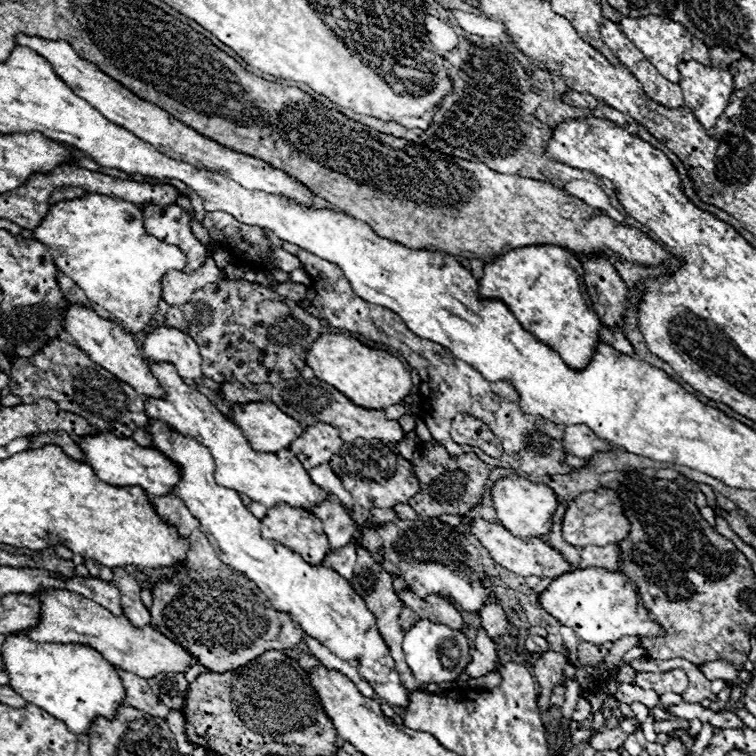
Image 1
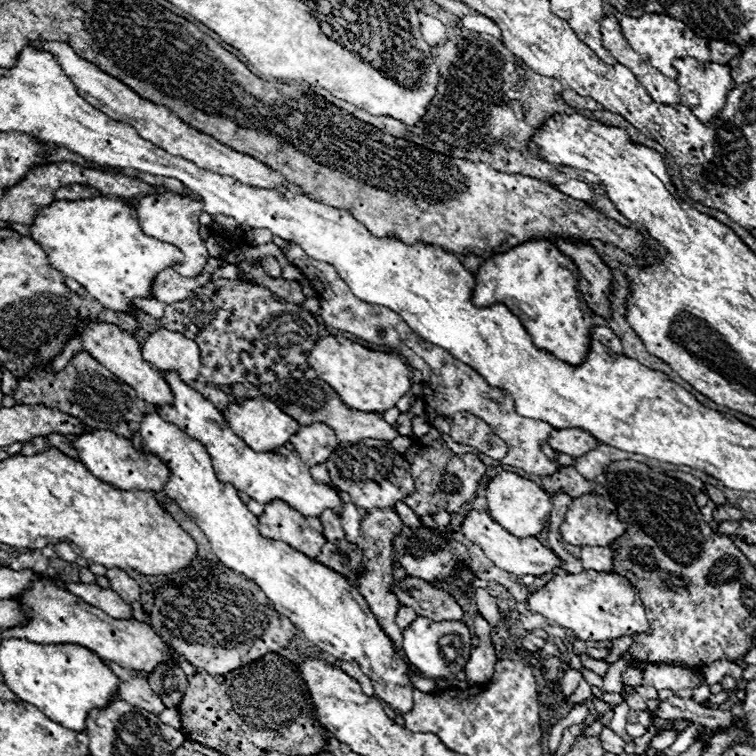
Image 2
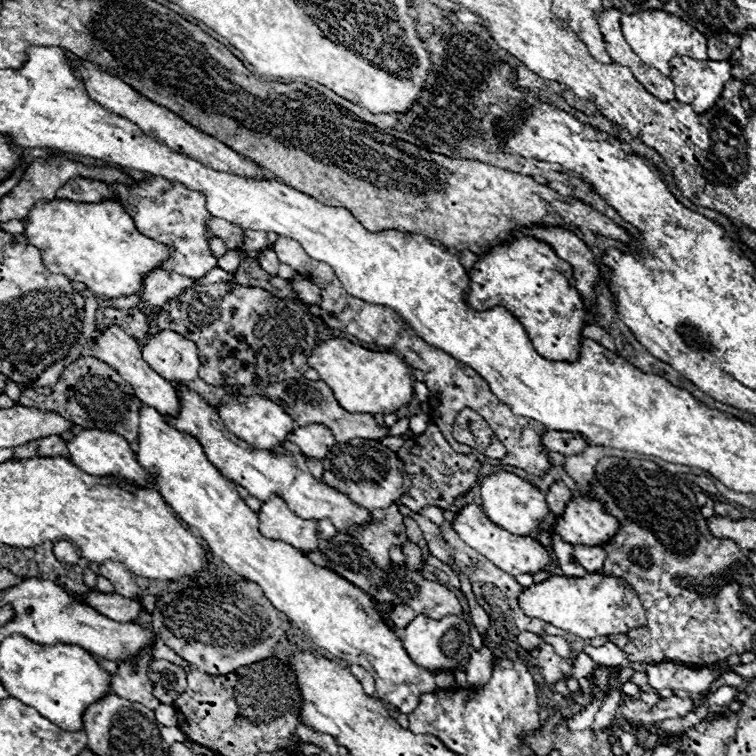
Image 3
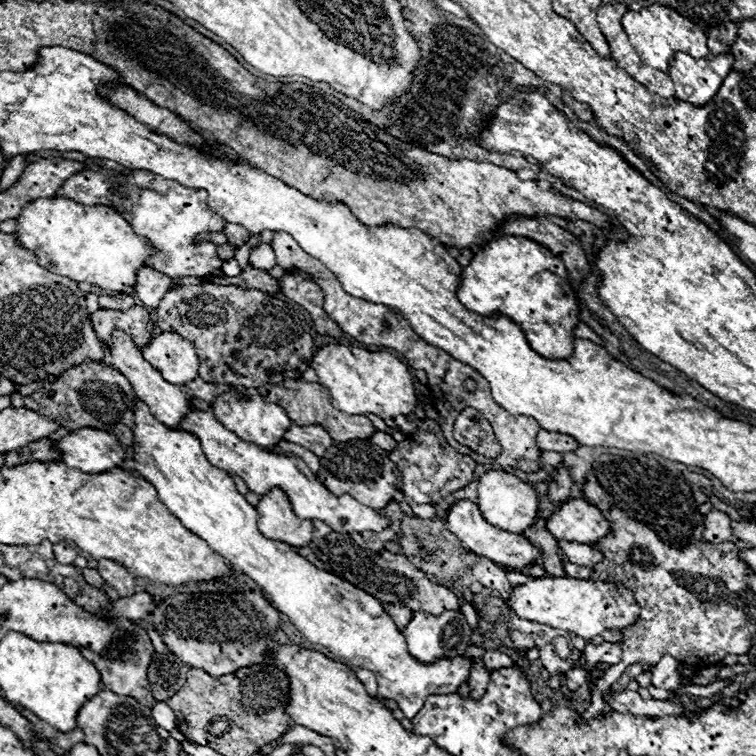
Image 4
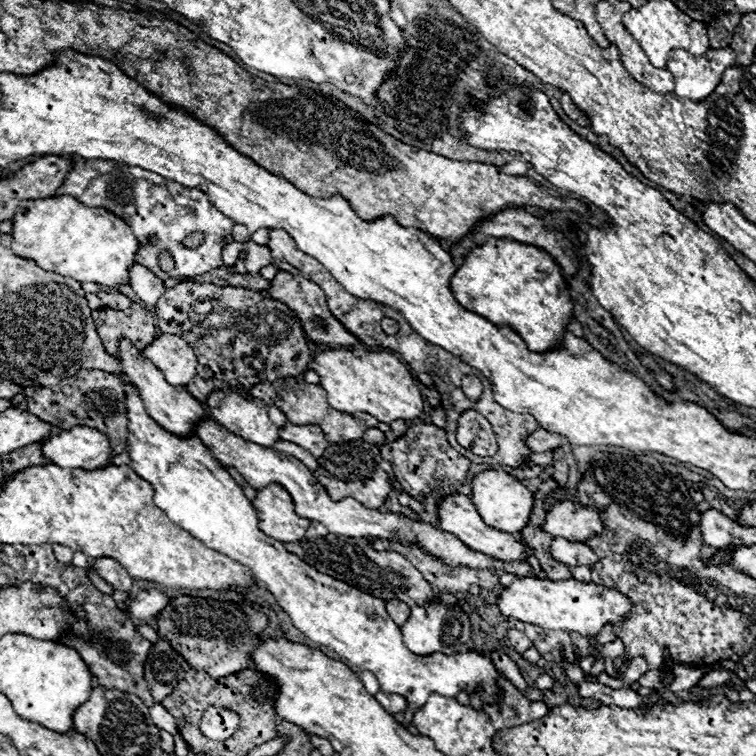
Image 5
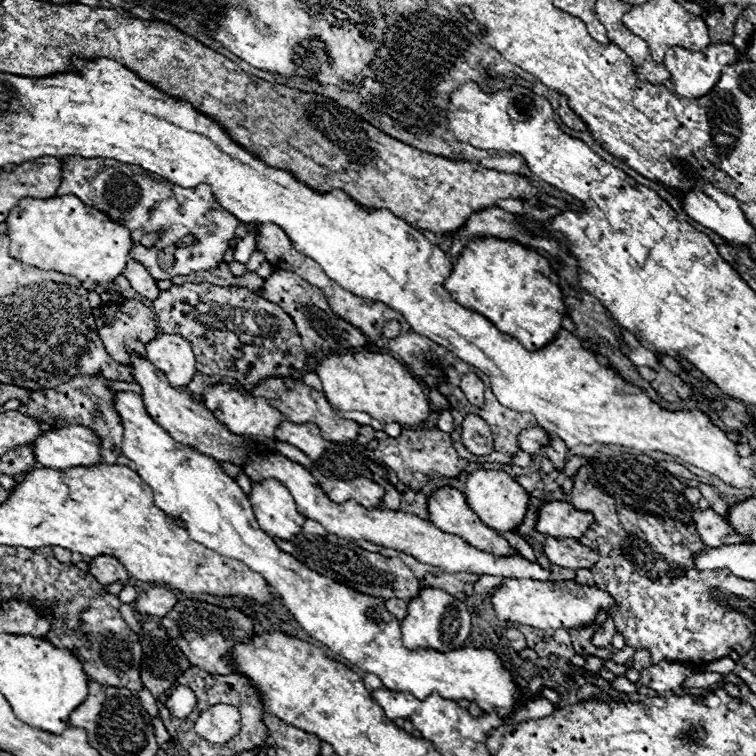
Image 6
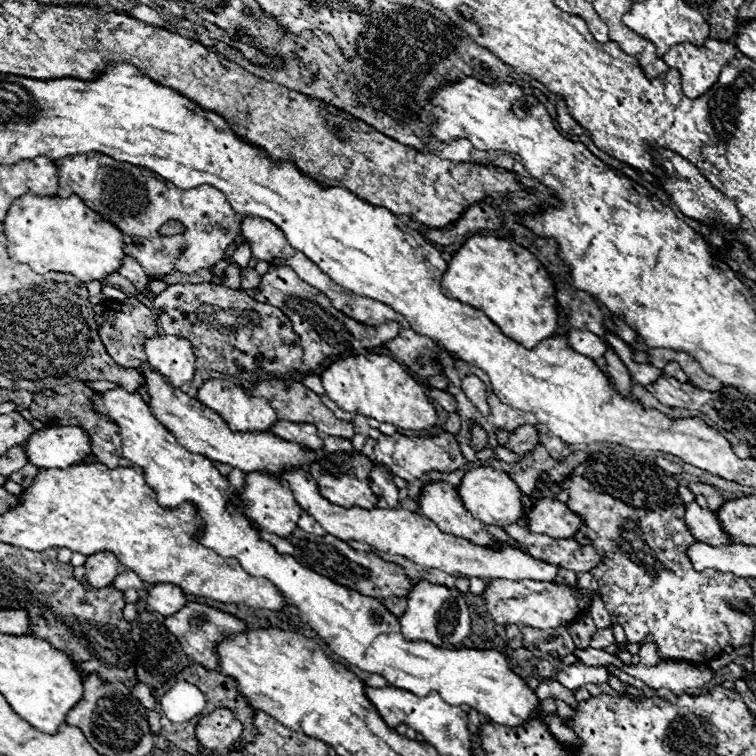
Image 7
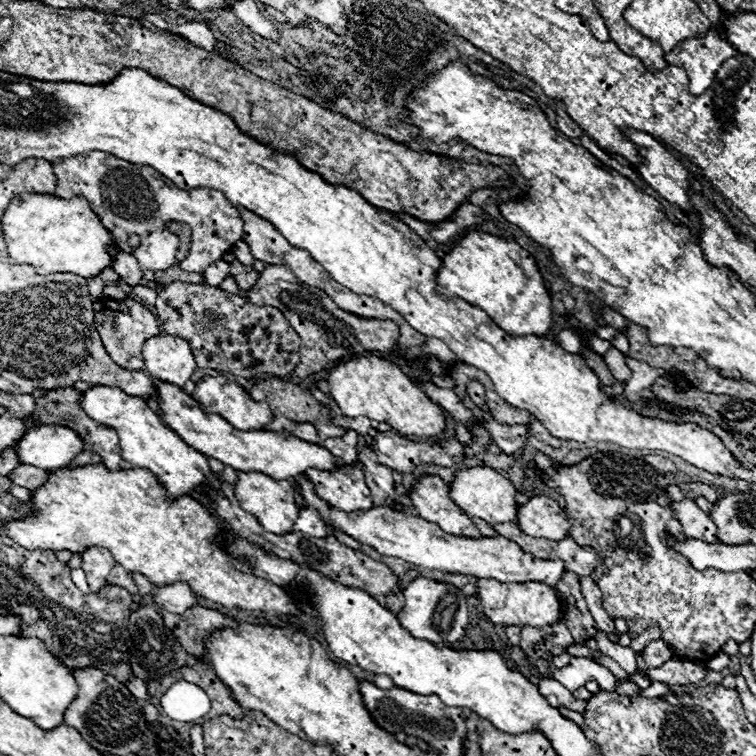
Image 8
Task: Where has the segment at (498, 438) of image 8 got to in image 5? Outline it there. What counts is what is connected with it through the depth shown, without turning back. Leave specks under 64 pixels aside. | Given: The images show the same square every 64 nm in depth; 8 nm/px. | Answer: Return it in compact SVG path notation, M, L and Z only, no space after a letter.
M538 428L536 434L528 436L528 446L534 452L546 452L546 450L556 450L556 448L568 448L568 440L560 434L548 434L548 430Z

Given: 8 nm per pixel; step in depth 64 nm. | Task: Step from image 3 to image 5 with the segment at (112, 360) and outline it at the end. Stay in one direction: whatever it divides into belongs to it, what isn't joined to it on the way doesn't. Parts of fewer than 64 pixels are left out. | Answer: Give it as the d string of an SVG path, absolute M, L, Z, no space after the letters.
M122 338L118 344L118 362L120 362L120 370L128 376L130 384L134 384L138 396L142 398L146 412L168 432L174 432L178 436L192 436L192 426L198 422L198 418L202 418L206 412L200 406L200 402L196 398L192 398L184 388L176 388L172 384L168 384L164 380L164 374L160 370L156 370L156 366L152 366L152 362L148 362L140 350L134 348L134 344L128 338Z

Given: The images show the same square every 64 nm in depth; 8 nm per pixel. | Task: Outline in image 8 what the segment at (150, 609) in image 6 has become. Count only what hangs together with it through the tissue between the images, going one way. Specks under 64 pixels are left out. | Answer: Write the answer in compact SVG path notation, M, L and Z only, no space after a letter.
M182 582L182 584L170 584L170 586L156 588L156 592L152 594L152 600L164 612L182 614L184 610L196 604L196 594L190 590L188 584Z

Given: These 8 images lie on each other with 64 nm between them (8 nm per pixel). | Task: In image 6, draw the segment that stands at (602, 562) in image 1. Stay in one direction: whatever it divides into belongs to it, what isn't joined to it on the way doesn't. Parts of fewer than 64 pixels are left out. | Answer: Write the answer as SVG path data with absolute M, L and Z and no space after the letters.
M546 538L544 544L544 552L546 556L564 568L592 568L598 562L598 554L594 550L590 550L588 546L582 546L578 540L566 540L566 538Z

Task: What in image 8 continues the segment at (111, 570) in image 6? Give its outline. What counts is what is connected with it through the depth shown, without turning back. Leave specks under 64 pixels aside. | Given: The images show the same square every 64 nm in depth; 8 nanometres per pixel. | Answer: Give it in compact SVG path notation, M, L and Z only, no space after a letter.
M88 548L86 552L82 552L82 570L86 572L88 586L92 592L106 586L106 578L114 566L116 560L104 548Z

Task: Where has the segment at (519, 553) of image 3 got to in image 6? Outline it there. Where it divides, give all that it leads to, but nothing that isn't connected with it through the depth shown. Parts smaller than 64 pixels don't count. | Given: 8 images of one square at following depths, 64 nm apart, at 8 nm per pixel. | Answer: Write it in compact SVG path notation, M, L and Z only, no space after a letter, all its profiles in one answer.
M440 488L436 490L430 500L428 500L428 512L430 512L430 520L432 524L436 524L442 532L450 532L450 534L456 534L460 536L464 542L468 542L470 546L476 546L478 550L482 552L488 552L488 554L494 554L494 556L514 556L518 550L512 548L508 544L508 540L504 540L496 530L484 526L484 522L480 518L476 518L476 514L470 510L468 502L466 502L466 496L456 490L456 488Z

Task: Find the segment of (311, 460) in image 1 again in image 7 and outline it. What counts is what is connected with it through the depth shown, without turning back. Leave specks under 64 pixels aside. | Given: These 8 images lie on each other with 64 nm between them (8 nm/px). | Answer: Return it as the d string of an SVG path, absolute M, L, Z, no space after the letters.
M276 422L276 426L272 426L270 430L272 434L276 434L282 440L288 442L298 442L302 448L308 450L320 450L324 446L324 440L318 436L316 426L310 423L294 423L294 422Z

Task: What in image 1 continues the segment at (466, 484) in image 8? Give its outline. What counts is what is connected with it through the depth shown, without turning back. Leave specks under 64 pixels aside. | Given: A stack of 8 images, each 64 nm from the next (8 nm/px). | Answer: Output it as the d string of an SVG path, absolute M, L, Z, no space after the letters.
M506 476L494 484L490 494L492 494L492 502L494 502L500 524L506 530L510 530L512 534L516 534L520 538L532 538L532 536L544 538L550 534L550 530L552 530L550 522L558 508L556 492L550 486L534 484L534 482L528 482L518 476Z

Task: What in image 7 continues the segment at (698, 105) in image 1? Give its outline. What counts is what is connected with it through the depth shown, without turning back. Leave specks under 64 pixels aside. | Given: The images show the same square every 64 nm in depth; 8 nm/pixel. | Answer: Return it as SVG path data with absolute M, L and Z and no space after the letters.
M708 38L704 46L672 46L662 60L680 72L682 92L688 98L698 98L714 86L722 66L736 58L736 54L738 48L732 42Z

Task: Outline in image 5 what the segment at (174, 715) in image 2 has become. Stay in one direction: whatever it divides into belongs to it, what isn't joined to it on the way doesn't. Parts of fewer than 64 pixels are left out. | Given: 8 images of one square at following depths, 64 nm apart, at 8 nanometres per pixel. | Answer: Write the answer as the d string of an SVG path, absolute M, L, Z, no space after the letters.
M154 704L154 706L150 708L148 716L152 718L152 722L156 722L158 728L162 728L162 730L166 730L166 732L170 732L170 734L176 734L176 732L178 732L178 730L176 730L176 718L174 718L162 704Z

